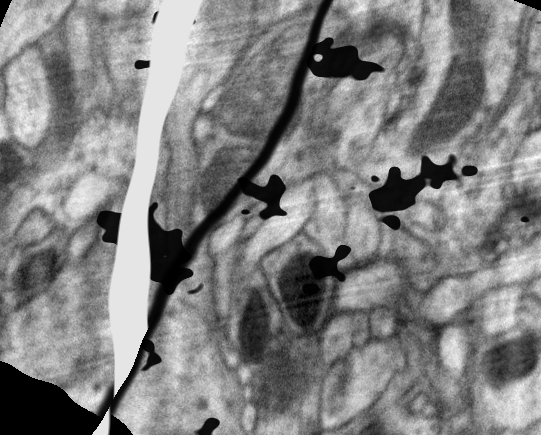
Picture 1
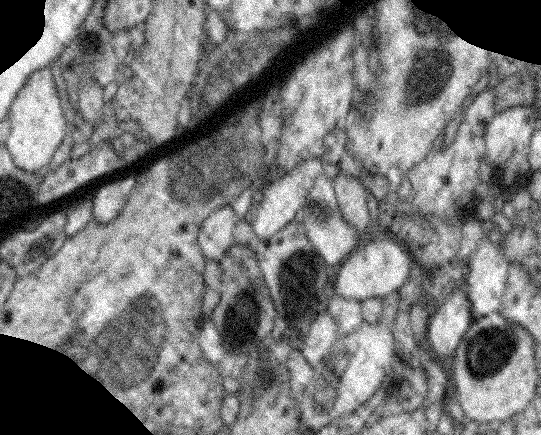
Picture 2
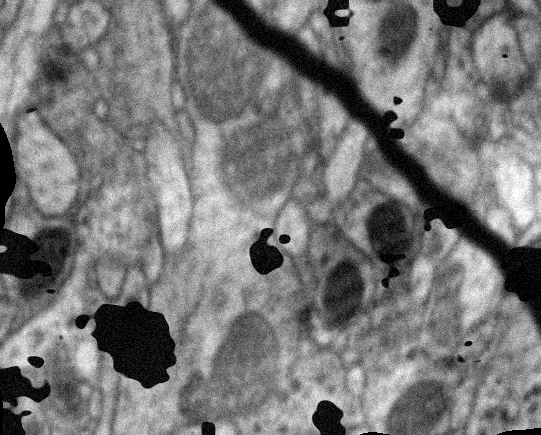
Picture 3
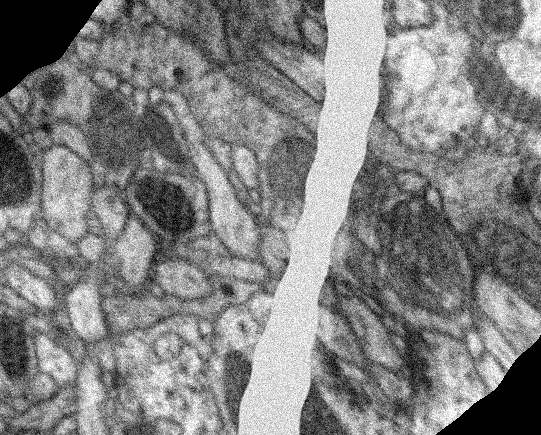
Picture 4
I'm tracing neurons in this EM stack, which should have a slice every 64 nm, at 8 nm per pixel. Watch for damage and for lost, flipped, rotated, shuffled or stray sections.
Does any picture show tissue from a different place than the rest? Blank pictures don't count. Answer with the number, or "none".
none

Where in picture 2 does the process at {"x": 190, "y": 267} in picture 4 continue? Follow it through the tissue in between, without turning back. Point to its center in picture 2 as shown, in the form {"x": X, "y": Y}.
{"x": 352, "y": 196}

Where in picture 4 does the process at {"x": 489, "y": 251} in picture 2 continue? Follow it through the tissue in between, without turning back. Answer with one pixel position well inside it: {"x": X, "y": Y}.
{"x": 60, "y": 366}

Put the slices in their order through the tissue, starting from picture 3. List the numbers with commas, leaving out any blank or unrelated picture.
3, 2, 1, 4

